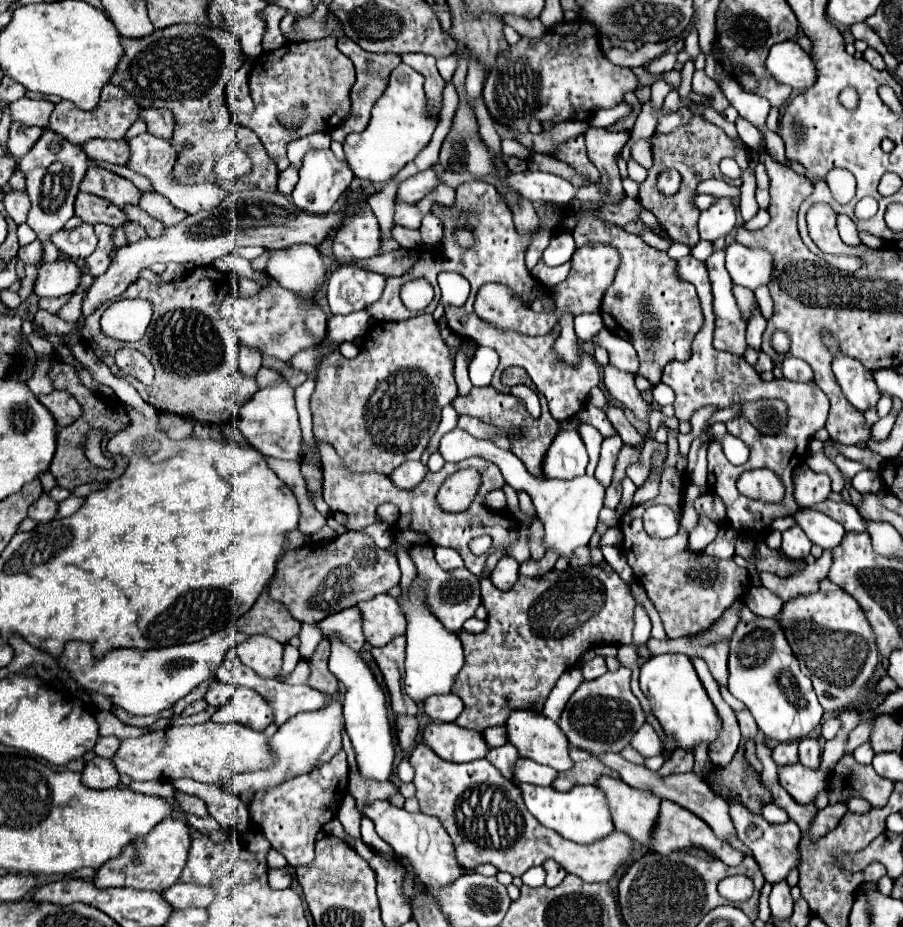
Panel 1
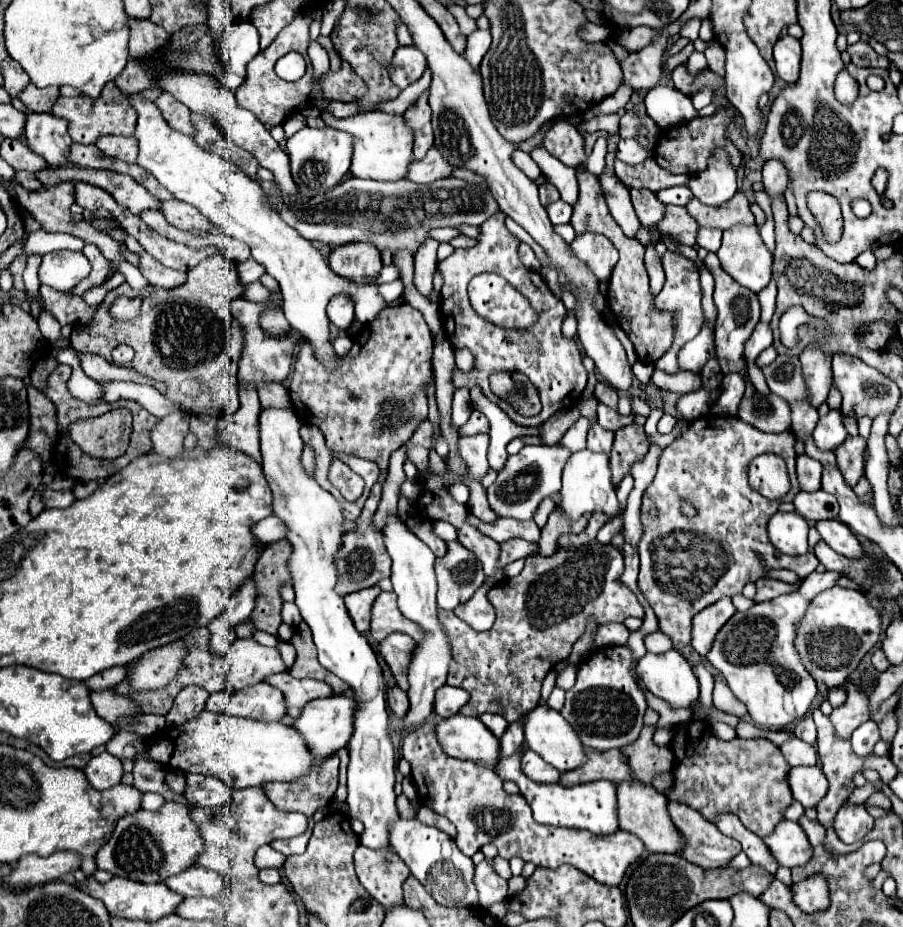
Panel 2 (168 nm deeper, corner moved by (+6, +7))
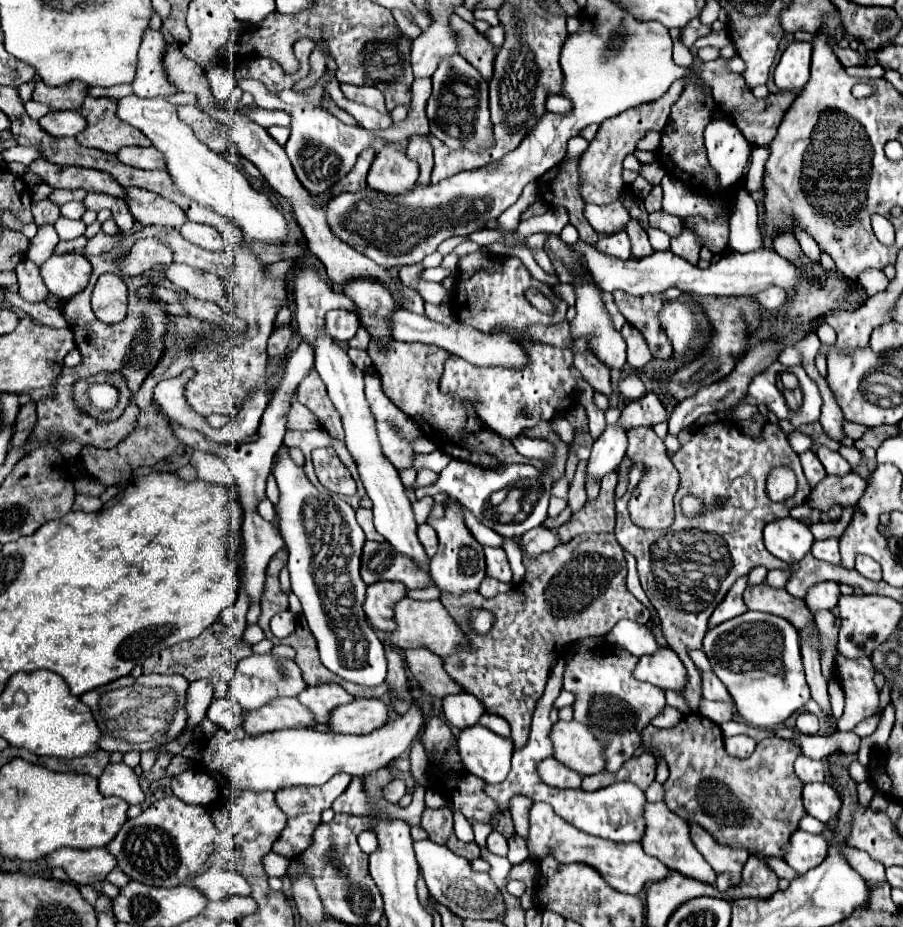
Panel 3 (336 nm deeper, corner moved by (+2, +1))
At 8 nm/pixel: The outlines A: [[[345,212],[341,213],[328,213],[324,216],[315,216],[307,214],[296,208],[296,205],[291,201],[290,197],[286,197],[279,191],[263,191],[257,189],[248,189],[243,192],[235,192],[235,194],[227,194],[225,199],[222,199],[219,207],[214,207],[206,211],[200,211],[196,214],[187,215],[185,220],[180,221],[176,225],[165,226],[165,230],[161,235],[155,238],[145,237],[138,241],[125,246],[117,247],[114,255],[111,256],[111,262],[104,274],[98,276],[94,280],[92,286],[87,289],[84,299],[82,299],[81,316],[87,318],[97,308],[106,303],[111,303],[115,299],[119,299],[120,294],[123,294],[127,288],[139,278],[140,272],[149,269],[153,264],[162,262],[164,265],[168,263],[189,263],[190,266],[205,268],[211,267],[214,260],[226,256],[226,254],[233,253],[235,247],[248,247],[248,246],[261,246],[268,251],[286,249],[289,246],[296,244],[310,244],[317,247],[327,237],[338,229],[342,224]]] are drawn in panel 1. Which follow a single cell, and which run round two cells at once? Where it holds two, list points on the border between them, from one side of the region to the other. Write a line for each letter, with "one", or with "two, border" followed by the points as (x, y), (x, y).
A: one

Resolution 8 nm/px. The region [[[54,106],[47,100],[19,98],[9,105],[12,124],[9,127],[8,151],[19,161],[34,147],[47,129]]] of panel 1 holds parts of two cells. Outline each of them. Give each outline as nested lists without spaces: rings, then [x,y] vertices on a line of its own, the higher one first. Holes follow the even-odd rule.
[[[23,97],[12,102],[9,111],[13,122],[19,123],[22,127],[39,126],[47,129],[54,106],[55,104],[47,100]]]
[[[13,121],[11,123],[7,149],[11,157],[19,161],[38,142],[45,128],[39,128],[39,126],[22,127],[19,123]]]

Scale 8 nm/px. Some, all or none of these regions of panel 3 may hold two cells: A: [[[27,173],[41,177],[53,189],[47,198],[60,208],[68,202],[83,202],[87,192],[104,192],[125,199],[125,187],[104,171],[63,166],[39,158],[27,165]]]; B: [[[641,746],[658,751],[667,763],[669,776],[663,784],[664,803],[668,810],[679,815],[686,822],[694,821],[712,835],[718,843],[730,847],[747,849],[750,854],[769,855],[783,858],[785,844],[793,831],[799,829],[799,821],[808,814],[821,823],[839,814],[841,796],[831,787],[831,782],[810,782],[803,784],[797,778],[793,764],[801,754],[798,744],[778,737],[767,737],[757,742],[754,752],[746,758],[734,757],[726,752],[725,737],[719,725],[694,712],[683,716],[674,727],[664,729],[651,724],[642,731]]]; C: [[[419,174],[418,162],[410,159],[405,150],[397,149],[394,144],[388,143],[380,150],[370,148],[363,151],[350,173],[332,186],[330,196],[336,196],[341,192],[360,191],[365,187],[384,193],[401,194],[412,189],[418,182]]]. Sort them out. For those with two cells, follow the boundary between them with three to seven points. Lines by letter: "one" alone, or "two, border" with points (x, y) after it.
A: two, border (53, 190), (55, 188), (81, 187), (86, 192)
B: two, border (803, 784), (801, 798), (805, 813)
C: two, border (375, 150), (366, 173), (367, 186)

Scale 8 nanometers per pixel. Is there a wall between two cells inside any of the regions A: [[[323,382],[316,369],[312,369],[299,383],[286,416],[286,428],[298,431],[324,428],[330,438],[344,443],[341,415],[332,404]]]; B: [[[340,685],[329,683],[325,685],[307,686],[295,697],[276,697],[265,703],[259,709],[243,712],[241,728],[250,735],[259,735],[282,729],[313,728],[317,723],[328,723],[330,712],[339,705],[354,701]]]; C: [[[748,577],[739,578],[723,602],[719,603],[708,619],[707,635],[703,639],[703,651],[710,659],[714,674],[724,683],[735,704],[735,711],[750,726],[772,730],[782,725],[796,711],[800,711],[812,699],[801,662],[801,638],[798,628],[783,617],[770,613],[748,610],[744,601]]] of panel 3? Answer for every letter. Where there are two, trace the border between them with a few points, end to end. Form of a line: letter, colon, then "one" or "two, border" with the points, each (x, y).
A: two, border (294, 399), (300, 402), (316, 418), (319, 427)
B: two, border (297, 697), (311, 712), (316, 723)
C: two, border (748, 610), (721, 622), (709, 630)

